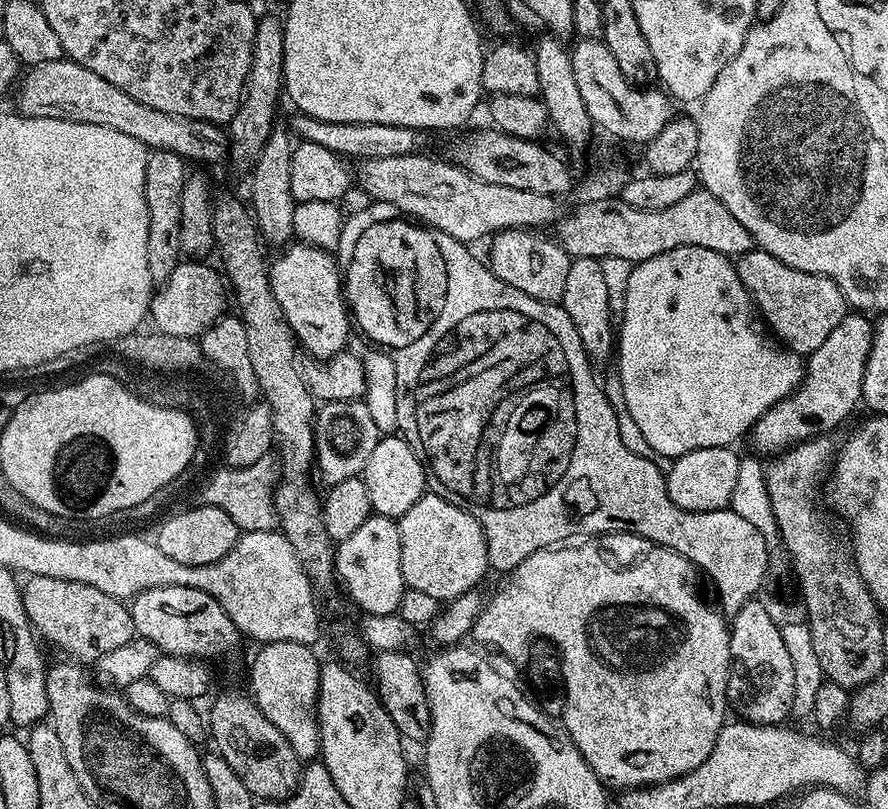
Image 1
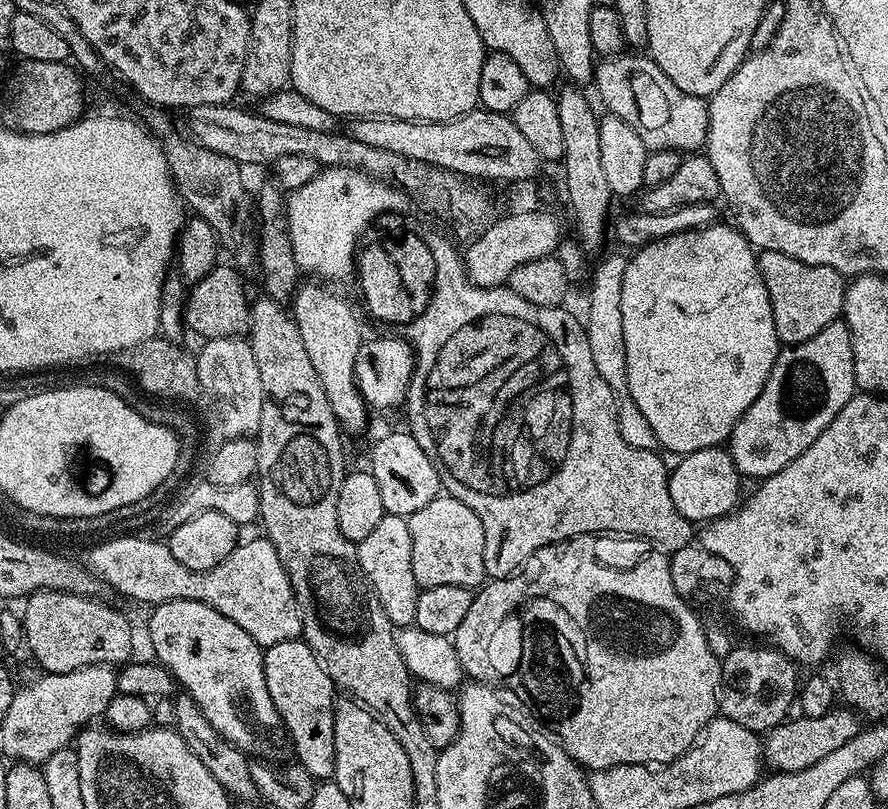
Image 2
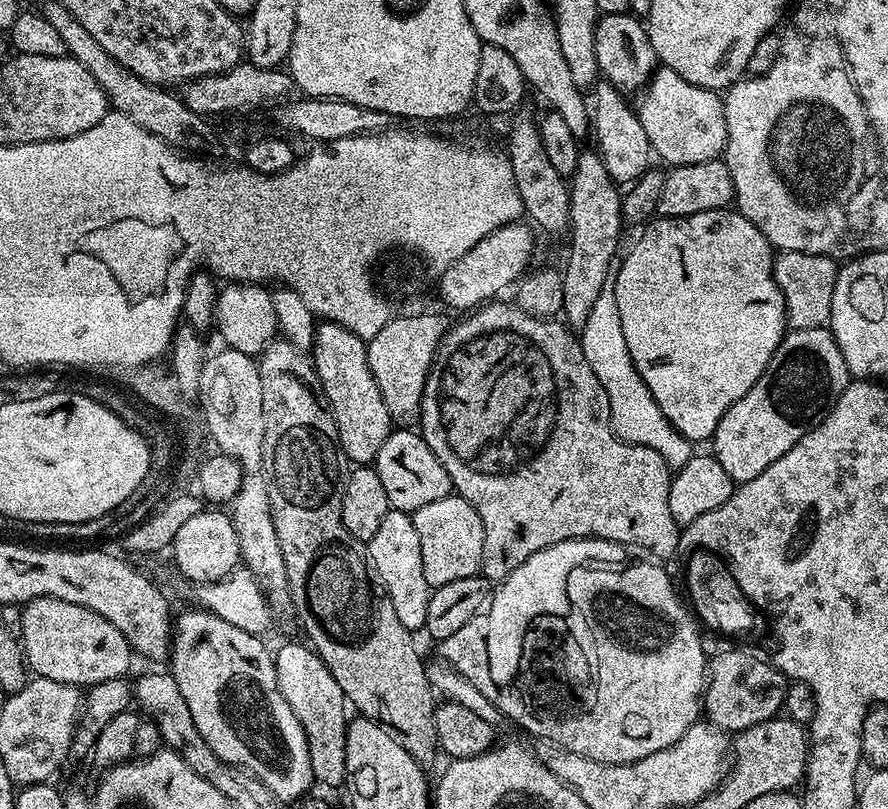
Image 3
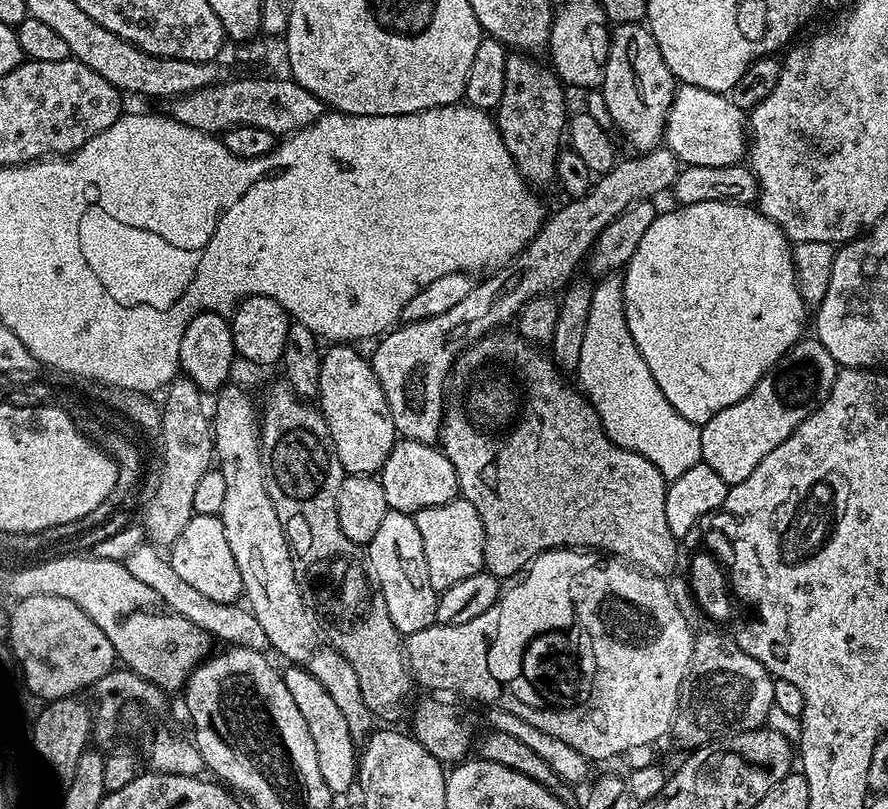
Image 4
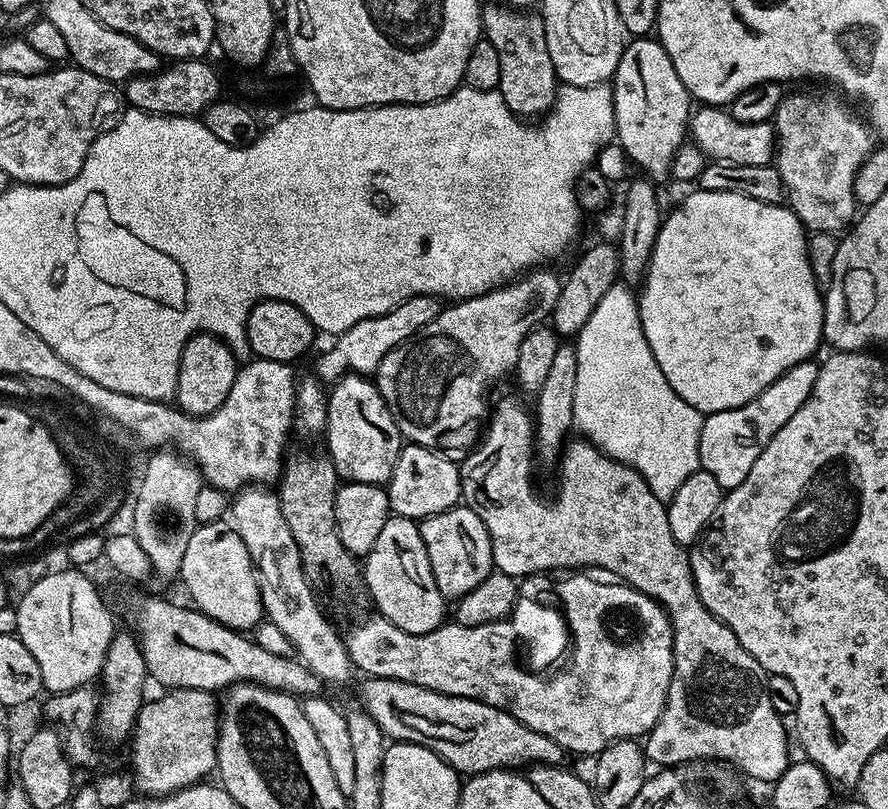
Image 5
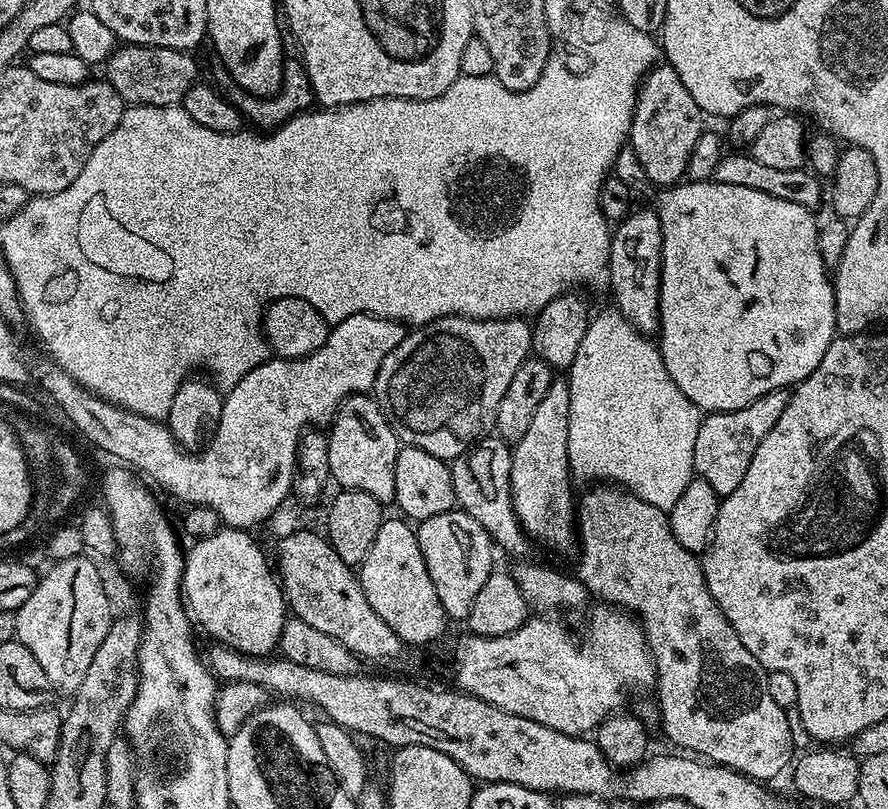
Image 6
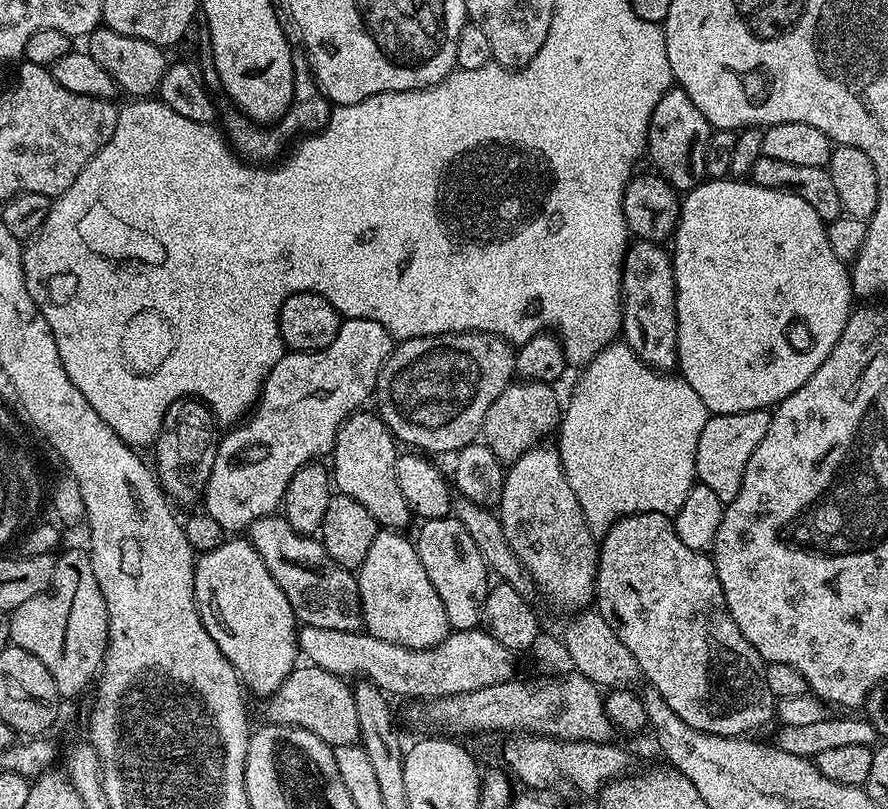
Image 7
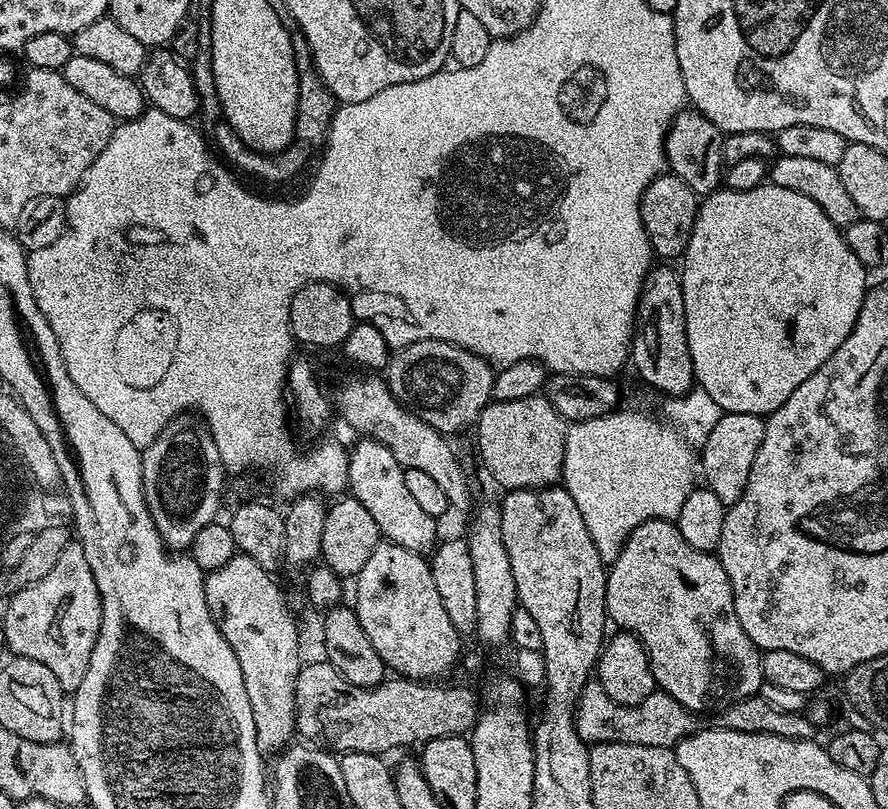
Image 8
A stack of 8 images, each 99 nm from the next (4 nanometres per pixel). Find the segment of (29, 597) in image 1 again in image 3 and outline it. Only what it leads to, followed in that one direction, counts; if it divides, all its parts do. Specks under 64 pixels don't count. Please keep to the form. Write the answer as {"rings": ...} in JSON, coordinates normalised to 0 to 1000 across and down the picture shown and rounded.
{"rings":[[[44,737],[26,748],[20,775],[20,790],[27,803],[27,815],[33,827],[47,838],[56,838],[61,843],[102,848],[120,841],[133,841],[143,837],[144,824],[151,817],[148,799],[137,789],[137,779],[124,774],[115,759],[106,754],[97,754],[97,749],[83,749],[83,744],[70,744],[65,739]]]}

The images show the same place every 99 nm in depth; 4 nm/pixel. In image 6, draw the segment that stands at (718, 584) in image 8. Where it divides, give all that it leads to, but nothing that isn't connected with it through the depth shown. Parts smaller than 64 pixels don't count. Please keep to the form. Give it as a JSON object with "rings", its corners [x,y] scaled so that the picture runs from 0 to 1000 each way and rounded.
{"rings":[[[685,596],[663,603],[667,604],[651,618],[653,698],[646,707],[672,743],[718,763],[739,822],[736,860],[743,873],[745,905],[771,931],[824,949],[848,964],[865,967],[894,939],[889,881],[869,867],[863,853],[865,831],[854,813],[836,799],[836,789],[827,784],[827,774],[818,769],[818,759],[813,759],[809,744],[804,744],[785,684],[773,680],[773,675],[759,665],[749,629],[732,625],[715,607]]]}

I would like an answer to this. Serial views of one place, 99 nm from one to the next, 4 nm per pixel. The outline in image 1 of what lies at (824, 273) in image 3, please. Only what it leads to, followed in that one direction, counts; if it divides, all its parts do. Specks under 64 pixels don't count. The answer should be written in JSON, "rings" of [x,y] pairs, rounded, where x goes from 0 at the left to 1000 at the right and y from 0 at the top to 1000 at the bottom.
{"rings":[[[855,309],[828,318],[827,325],[831,344],[836,344],[836,354],[840,354],[847,365],[847,375],[868,414],[883,429],[903,441],[909,443],[917,433],[921,433],[921,428],[935,418],[939,403],[944,403],[944,398],[948,398],[948,393],[957,384],[948,358],[944,358],[935,344],[894,334],[894,329],[885,329],[885,324],[876,324],[876,319]]]}

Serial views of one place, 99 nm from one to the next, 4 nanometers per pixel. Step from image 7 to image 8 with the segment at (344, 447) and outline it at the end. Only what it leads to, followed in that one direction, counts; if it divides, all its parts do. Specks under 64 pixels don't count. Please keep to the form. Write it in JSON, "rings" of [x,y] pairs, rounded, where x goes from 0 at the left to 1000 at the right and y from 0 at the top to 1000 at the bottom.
{"rings":[[[413,541],[402,543],[401,550],[395,550],[392,561],[392,601],[391,607],[412,632],[421,639],[429,664],[438,672],[447,672],[463,682],[474,685],[485,684],[493,671],[491,663],[492,639],[480,635],[471,625],[471,621],[457,601],[455,577],[430,551]]]}

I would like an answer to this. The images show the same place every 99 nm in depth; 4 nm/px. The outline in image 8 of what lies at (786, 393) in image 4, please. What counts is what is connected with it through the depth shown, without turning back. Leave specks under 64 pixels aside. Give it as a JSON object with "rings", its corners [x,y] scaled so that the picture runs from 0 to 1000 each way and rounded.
{"rings":[[[818,509],[809,517],[809,527],[800,532],[793,553],[786,559],[786,578],[793,582],[792,597],[818,625],[823,625],[836,616],[840,596],[845,591],[845,576],[849,576],[849,561],[858,551],[861,515],[849,512]]]}

